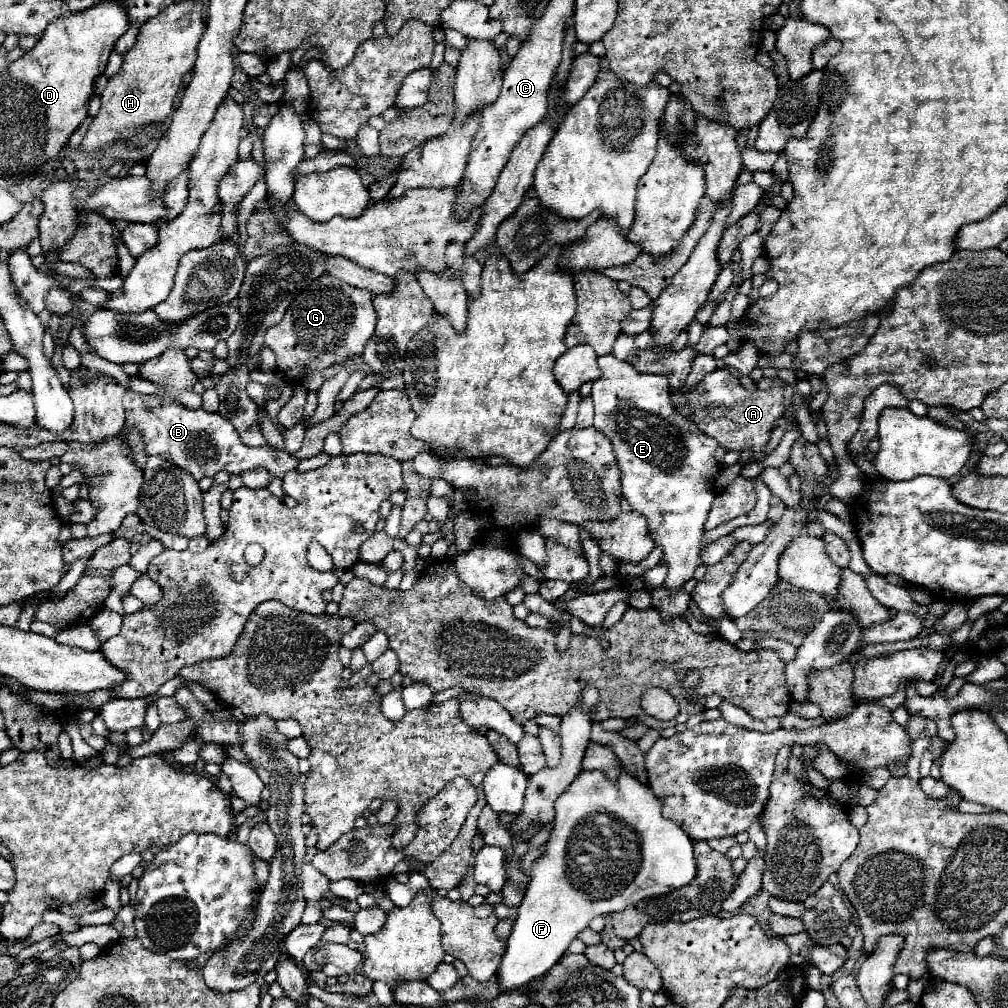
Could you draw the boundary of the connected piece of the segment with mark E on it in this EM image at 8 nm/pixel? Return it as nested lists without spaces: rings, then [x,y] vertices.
[[[613,354],[601,356],[597,364],[601,378],[593,382],[591,390],[595,404],[593,426],[611,440],[621,470],[623,498],[647,518],[651,538],[663,548],[663,562],[669,566],[665,586],[677,590],[693,578],[693,570],[701,564],[699,542],[725,450],[671,408],[667,376],[637,372]]]

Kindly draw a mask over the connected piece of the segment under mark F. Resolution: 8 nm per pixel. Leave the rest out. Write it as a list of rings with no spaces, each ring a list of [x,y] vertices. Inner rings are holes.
[[[623,764],[619,770],[617,780],[609,780],[605,772],[599,770],[581,770],[571,786],[555,800],[553,830],[545,842],[545,852],[533,862],[531,882],[517,908],[517,920],[499,966],[501,992],[519,988],[529,980],[543,976],[595,916],[625,910],[639,900],[667,894],[695,878],[693,842],[689,836],[685,836],[679,824],[663,818],[663,802],[647,784],[631,776]]]

